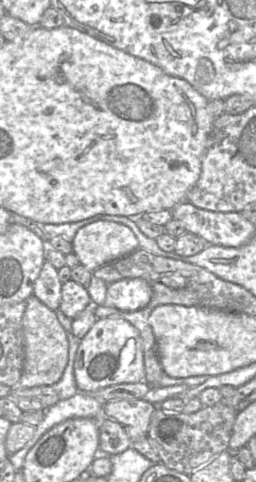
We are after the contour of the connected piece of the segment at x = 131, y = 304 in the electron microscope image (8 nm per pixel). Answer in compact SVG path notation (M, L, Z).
M124 278L108 285L104 305L124 312L145 308L153 295L152 287L142 278Z

